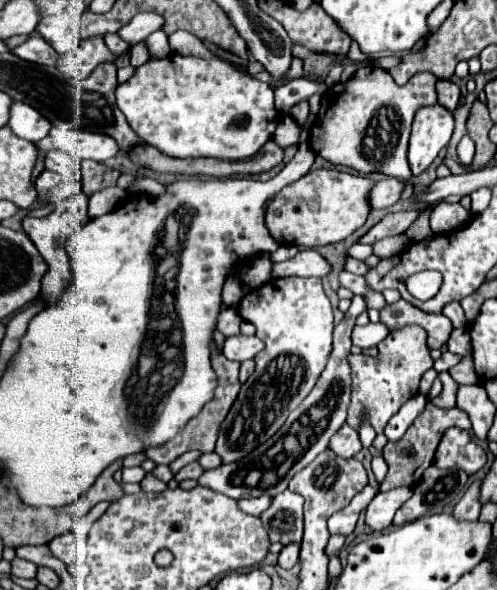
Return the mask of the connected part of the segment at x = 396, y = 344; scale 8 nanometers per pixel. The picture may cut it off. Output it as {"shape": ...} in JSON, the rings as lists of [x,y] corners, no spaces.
{"shape":[[[409,325],[397,331],[391,331],[379,345],[377,357],[367,355],[349,355],[349,367],[351,367],[351,401],[347,407],[347,425],[353,429],[359,429],[363,415],[371,423],[373,429],[385,429],[387,421],[399,411],[411,395],[419,393],[419,381],[421,375],[433,367],[433,359],[429,357],[427,347],[427,333],[425,329],[417,325]]]}

